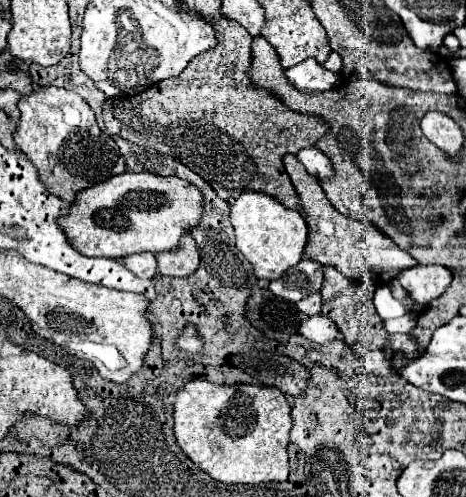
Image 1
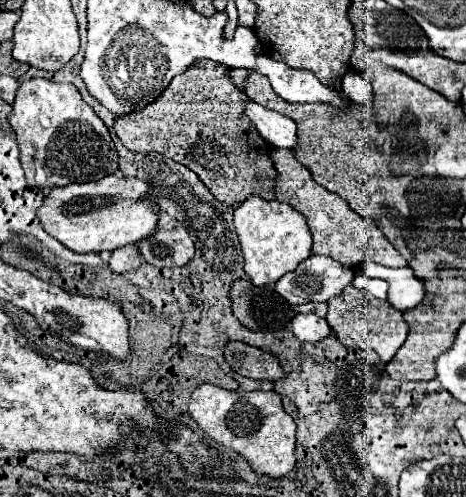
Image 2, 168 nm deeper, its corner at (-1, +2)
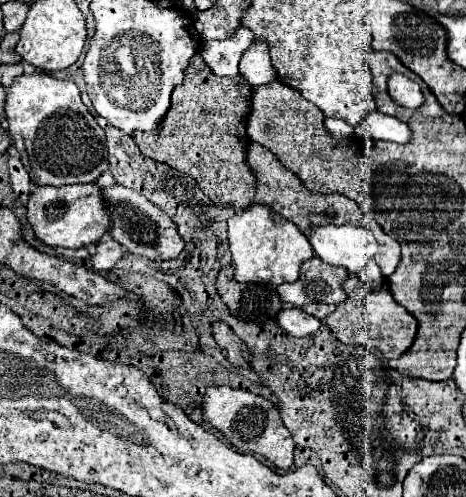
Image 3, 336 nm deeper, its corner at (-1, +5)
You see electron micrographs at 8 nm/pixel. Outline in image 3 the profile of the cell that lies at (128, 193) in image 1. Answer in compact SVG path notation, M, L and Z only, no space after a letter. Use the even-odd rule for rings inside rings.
M69 184L69 186L37 186L29 194L27 202L27 222L33 228L33 234L39 242L53 248L83 248L85 244L95 244L107 234L107 208L97 184Z

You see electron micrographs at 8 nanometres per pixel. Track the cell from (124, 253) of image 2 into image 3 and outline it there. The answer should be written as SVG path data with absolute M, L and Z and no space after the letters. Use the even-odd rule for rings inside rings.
M103 236L103 240L95 244L95 254L91 254L91 266L97 272L111 270L121 256L123 256L121 244L111 240L111 236Z

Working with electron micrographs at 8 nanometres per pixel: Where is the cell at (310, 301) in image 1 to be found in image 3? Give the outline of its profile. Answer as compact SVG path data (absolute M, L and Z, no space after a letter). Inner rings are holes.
M309 304L309 306L305 306L303 310L305 310L307 314L313 314L315 318L323 320L323 318L327 318L327 316L335 310L335 306L327 306L327 304Z

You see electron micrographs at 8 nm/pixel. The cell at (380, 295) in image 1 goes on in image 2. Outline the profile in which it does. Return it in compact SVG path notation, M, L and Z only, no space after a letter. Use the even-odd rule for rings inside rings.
M371 279L371 285L369 285L369 293L373 297L379 297L379 299L387 299L387 281L383 279Z

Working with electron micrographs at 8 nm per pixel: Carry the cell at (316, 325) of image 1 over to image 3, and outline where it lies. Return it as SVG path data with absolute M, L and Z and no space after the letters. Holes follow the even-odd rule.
M283 308L277 314L277 322L285 332L289 332L293 336L309 336L309 334L317 332L321 326L321 322L315 316L303 312L301 308L289 308L289 310Z

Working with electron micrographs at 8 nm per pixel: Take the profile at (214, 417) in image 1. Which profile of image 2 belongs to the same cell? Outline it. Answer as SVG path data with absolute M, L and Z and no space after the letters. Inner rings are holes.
M201 383L191 393L189 415L203 429L207 437L211 437L215 443L219 443L227 451L241 455L255 473L269 475L269 477L281 477L289 473L295 465L295 421L283 409L283 397L275 391L227 391L217 385Z

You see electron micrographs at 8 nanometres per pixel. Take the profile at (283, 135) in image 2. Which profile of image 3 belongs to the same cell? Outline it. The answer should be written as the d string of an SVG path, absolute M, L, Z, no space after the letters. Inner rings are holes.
M245 26L235 30L233 38L227 40L201 40L199 54L217 76L239 76L239 60L251 46L253 32Z

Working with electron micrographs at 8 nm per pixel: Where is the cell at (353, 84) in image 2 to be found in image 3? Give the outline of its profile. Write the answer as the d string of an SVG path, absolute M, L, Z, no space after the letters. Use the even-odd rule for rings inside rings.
M371 112L367 120L361 124L361 128L355 128L354 132L358 138L373 138L373 140L387 140L395 144L407 144L411 140L411 130L401 120L387 120L389 116L381 112Z

